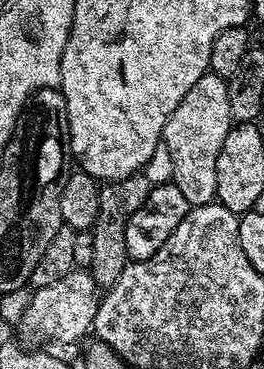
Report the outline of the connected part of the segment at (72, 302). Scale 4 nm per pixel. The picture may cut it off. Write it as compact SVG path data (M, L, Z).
M76 269L65 273L61 281L53 281L53 285L34 288L30 292L31 300L23 314L22 330L32 331L46 341L61 343L80 342L83 334L90 332L95 326L95 314L99 308L101 289L95 284L90 270Z

